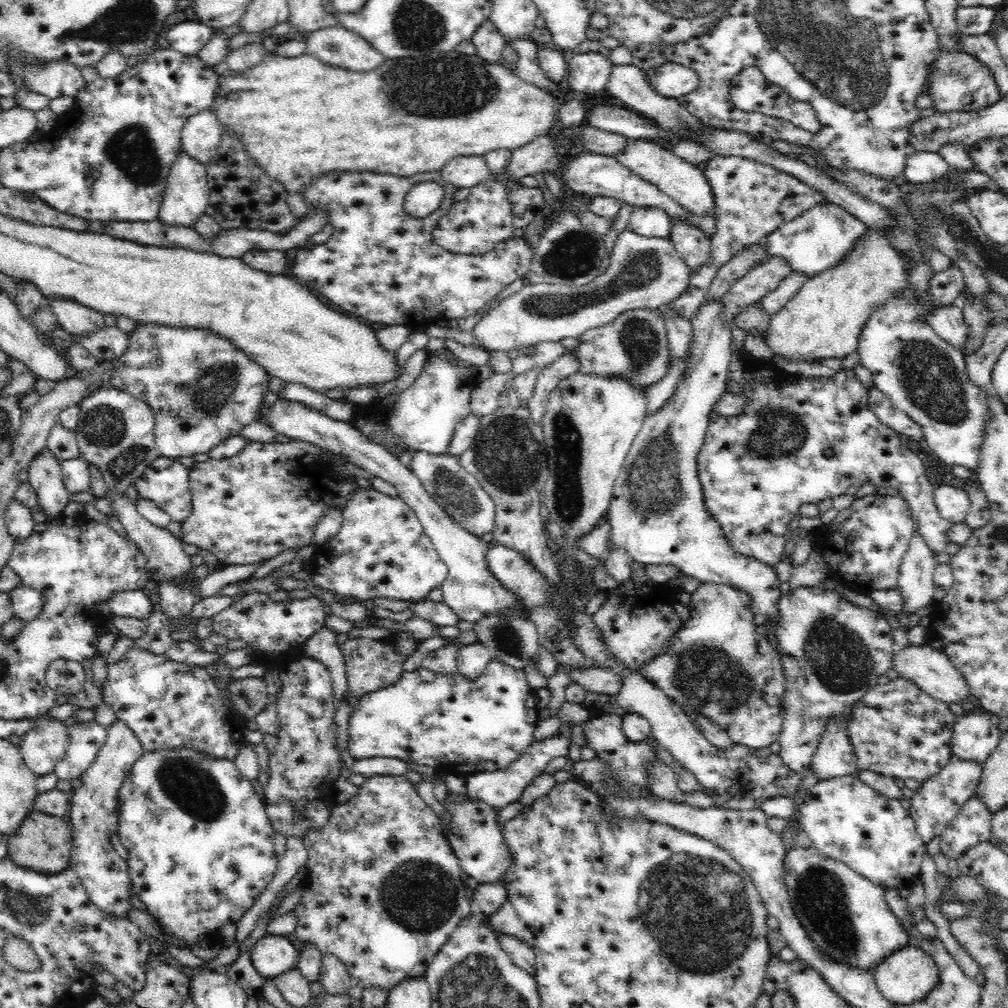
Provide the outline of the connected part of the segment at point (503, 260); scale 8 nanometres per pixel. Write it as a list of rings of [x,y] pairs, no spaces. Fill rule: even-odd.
[[[334,171],[316,176],[300,188],[299,194],[307,208],[327,214],[328,224],[332,224],[332,236],[318,248],[310,251],[300,249],[293,267],[286,268],[284,275],[296,279],[302,286],[308,286],[310,282],[310,286],[316,288],[322,296],[334,300],[332,304],[340,306],[344,315],[367,320],[374,327],[400,324],[411,331],[423,331],[442,321],[482,314],[482,310],[492,304],[506,286],[527,276],[535,258],[536,243],[524,237],[511,237],[497,243],[491,252],[477,256],[454,255],[434,245],[432,227],[452,208],[456,191],[450,182],[444,180],[440,171],[406,177],[371,171]],[[430,180],[443,187],[445,195],[442,204],[432,214],[424,218],[414,218],[404,209],[406,194],[416,184]]]

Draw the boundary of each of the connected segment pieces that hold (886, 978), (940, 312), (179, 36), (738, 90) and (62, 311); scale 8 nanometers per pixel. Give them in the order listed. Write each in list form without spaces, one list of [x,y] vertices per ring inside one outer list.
[[[906,946],[896,950],[892,956],[884,959],[880,966],[872,970],[877,989],[883,997],[897,1006],[919,1007],[920,1001],[928,998],[930,991],[939,982],[937,964],[921,947]]]
[[[957,303],[930,312],[928,324],[944,342],[947,342],[964,357],[966,356],[970,327],[964,319],[963,309]]]
[[[185,21],[172,26],[167,40],[174,50],[184,55],[194,55],[213,36],[214,29],[203,22]]]
[[[756,66],[741,68],[732,76],[729,82],[729,95],[732,105],[744,113],[759,113],[774,119],[792,122],[798,128],[810,133],[820,130],[820,123],[815,118],[810,105],[792,100],[790,95],[774,83],[769,83],[762,71]]]
[[[60,295],[46,297],[43,306],[47,306],[59,322],[60,328],[66,333],[76,335],[92,332],[104,326],[102,313],[80,304],[70,297]]]

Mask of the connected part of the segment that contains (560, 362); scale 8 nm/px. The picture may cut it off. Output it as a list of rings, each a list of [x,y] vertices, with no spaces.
[[[565,352],[560,358],[554,360],[546,367],[540,368],[540,374],[536,378],[536,389],[532,400],[526,405],[530,409],[530,416],[536,424],[539,424],[540,417],[548,402],[549,393],[561,382],[572,374],[580,372],[582,361],[574,352]]]

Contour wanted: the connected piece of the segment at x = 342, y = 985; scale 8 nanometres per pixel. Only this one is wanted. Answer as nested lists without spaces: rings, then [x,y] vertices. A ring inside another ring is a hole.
[[[323,955],[317,980],[324,992],[333,995],[346,995],[352,986],[346,965],[334,955]]]

